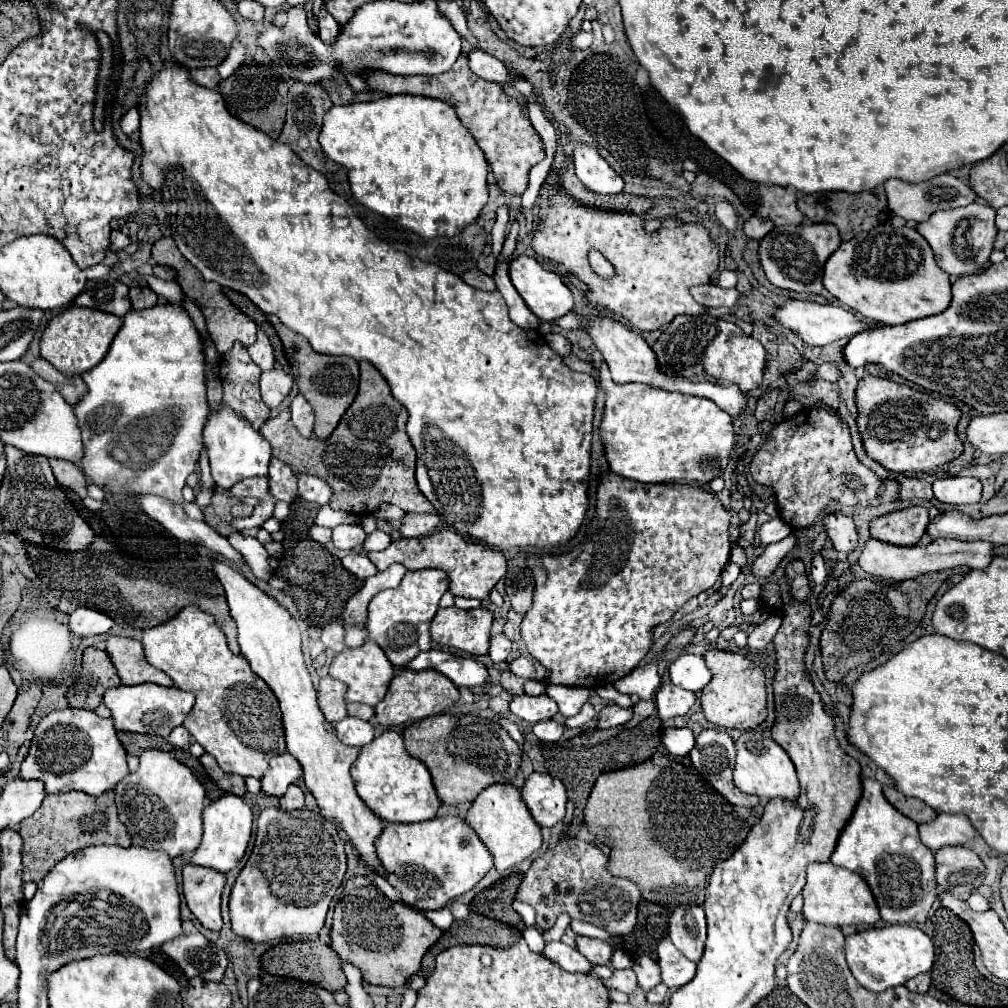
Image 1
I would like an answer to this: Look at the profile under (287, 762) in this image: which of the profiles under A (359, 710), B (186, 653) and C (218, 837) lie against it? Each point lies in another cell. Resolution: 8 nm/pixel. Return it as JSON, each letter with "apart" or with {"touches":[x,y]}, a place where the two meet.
{"A":"apart","B":{"touches":[268,762]},"C":"apart"}

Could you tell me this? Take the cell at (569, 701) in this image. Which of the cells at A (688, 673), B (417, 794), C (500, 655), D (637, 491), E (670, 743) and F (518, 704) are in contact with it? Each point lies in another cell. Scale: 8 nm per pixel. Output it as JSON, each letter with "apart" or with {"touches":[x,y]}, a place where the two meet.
{"A":"apart","B":"apart","C":"apart","D":{"touches":[572,686]},"E":"apart","F":{"touches":[553,700]}}

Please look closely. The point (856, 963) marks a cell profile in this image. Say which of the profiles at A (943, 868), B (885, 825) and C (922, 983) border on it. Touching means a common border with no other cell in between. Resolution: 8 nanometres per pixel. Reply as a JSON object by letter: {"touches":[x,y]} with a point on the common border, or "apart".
{"A":"apart","B":{"touches":[904,923]},"C":{"touches":[917,974]}}

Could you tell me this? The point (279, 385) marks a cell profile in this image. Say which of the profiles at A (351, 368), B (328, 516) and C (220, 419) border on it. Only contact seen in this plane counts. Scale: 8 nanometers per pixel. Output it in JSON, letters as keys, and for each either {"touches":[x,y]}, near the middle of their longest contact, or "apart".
{"A":{"touches":[294,379]},"B":"apart","C":"apart"}

